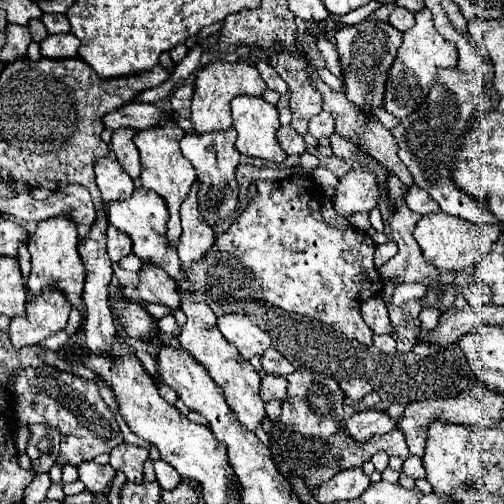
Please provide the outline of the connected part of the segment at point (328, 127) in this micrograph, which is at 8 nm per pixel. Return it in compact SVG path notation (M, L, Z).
M320 112L318 116L314 116L310 120L310 130L308 130L316 140L324 138L324 136L330 136L334 132L334 120L328 112Z

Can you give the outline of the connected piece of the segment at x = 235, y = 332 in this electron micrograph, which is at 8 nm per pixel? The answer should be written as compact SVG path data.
M224 314L218 318L218 330L236 346L238 360L248 362L252 356L262 356L272 346L270 336L242 314Z

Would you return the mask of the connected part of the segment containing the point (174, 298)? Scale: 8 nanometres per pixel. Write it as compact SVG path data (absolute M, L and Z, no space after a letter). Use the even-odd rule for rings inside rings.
M144 264L140 270L140 298L150 304L162 304L172 312L182 306L176 284L166 276L166 272L158 266Z

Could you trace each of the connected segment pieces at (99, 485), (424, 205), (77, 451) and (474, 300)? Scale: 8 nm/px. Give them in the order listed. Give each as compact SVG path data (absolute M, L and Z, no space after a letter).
M84 462L78 466L80 480L84 482L86 490L92 494L108 494L110 484L116 476L116 470L110 464L96 464L96 462Z
M416 184L408 188L406 192L406 206L418 214L434 214L434 212L440 212L440 206L438 202L428 194L424 192L422 188L418 188Z
M46 366L20 368L20 372L12 376L12 392L16 392L16 418L20 426L50 424L60 432L60 454L56 458L60 466L78 466L122 444L118 422L102 400L94 380L84 380Z
M476 282L476 284L470 284L466 286L464 290L464 298L472 304L472 306L478 306L478 304L488 304L490 302L490 288L482 282Z

